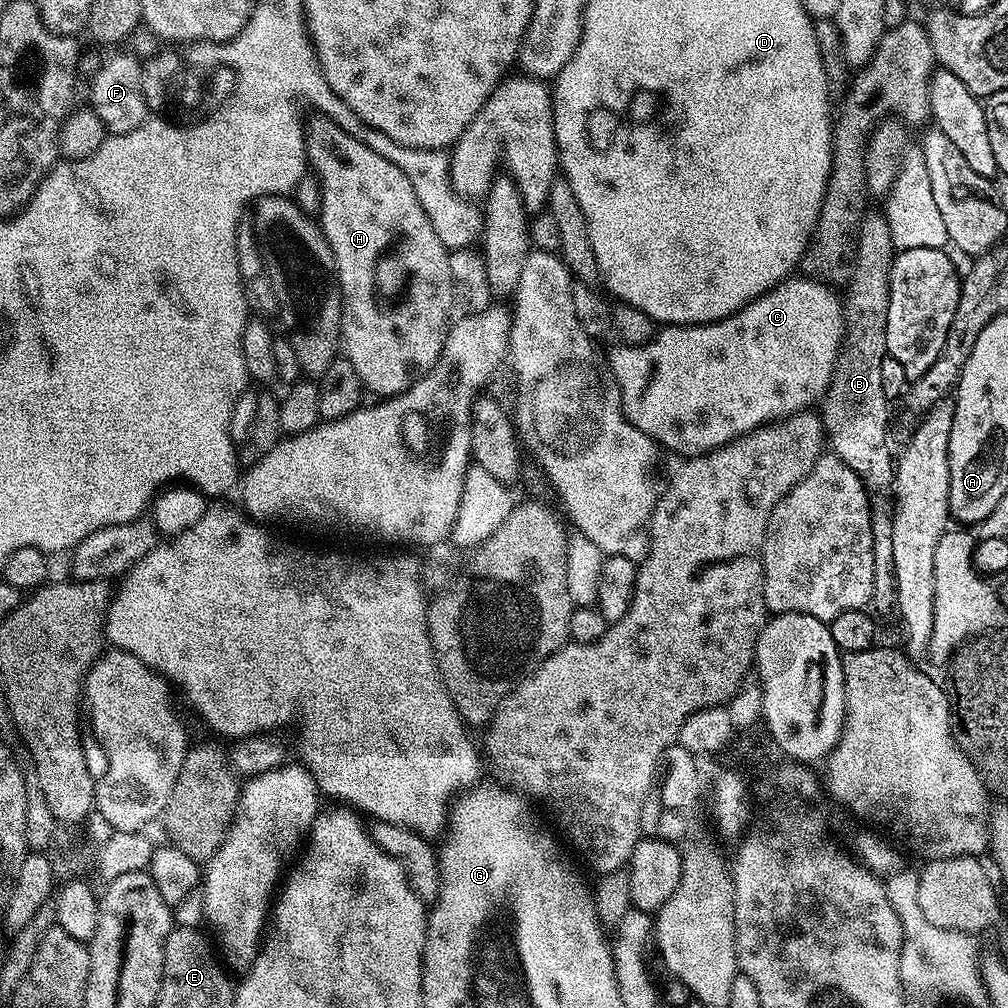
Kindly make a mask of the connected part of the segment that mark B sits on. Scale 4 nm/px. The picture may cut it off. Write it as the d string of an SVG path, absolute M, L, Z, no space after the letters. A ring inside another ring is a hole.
M867 213L859 228L859 242L856 244L856 260L844 293L845 335L841 351L831 378L831 385L820 406L820 417L829 449L850 466L862 480L869 493L876 494L888 489L895 481L894 454L888 448L888 408L890 402L883 393L882 360L886 350L886 317L889 309L889 274L896 249L890 237L890 226L883 213Z

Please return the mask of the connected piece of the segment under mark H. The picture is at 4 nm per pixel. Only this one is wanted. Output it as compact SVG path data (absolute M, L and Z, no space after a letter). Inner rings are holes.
M316 116L313 120L307 121L304 129L304 149L308 151L308 163L311 171L320 181L322 202L318 213L318 223L324 232L330 250L334 254L336 277L340 283L340 297L344 307L340 323L343 359L348 360L350 366L354 366L354 370L358 370L358 378L364 383L365 389L369 393L377 392L377 397L380 398L400 396L406 390L410 390L410 386L414 386L414 382L421 380L432 369L434 362L438 362L438 358L442 354L442 346L446 342L446 334L454 320L454 315L452 316L454 285L448 261L449 249L444 247L430 222L430 218L422 210L422 206L418 202L418 194L414 194L414 186L410 182L410 178L406 178L406 174L402 174L402 170L398 166L390 163L387 155L375 152L370 145L363 144L358 137L351 136L346 129L339 128L334 121L327 120L324 116Z

